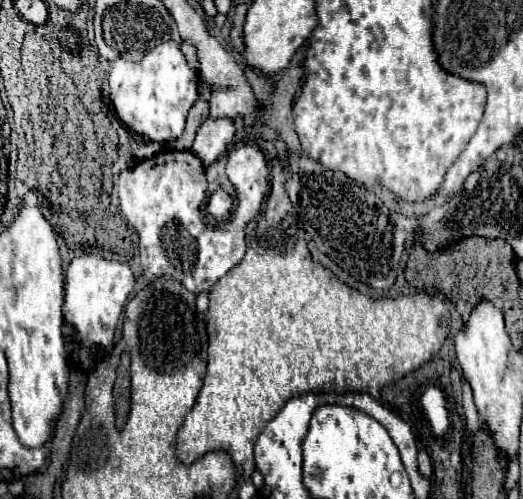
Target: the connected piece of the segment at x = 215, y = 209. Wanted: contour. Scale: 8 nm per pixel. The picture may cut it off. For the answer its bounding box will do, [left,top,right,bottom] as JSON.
[205,188,233,222]

